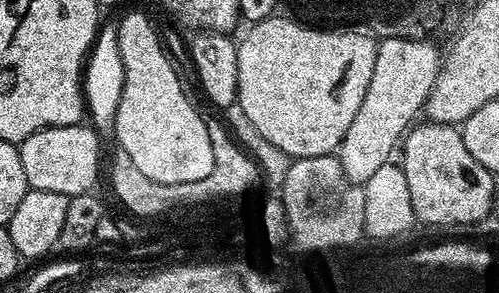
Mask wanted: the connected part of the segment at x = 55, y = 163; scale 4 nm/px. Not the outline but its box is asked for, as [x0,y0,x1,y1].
[18,123,100,198]

